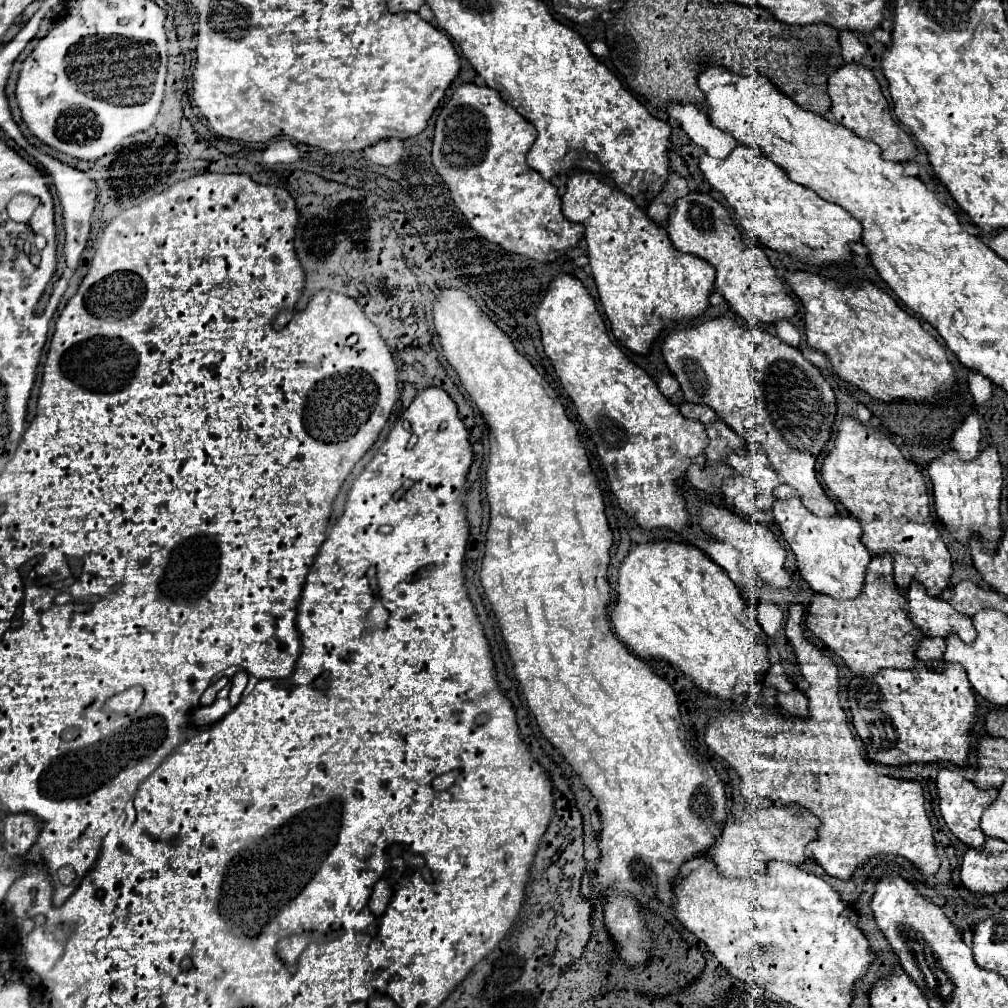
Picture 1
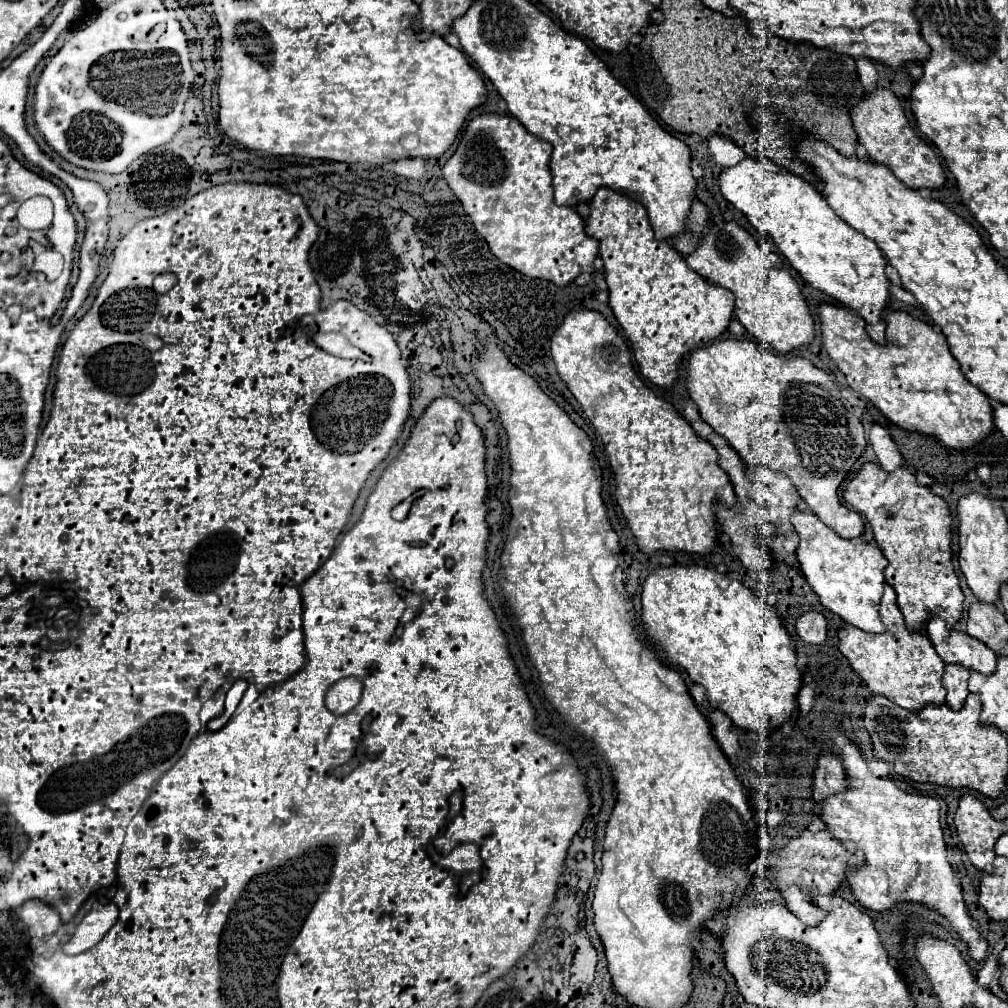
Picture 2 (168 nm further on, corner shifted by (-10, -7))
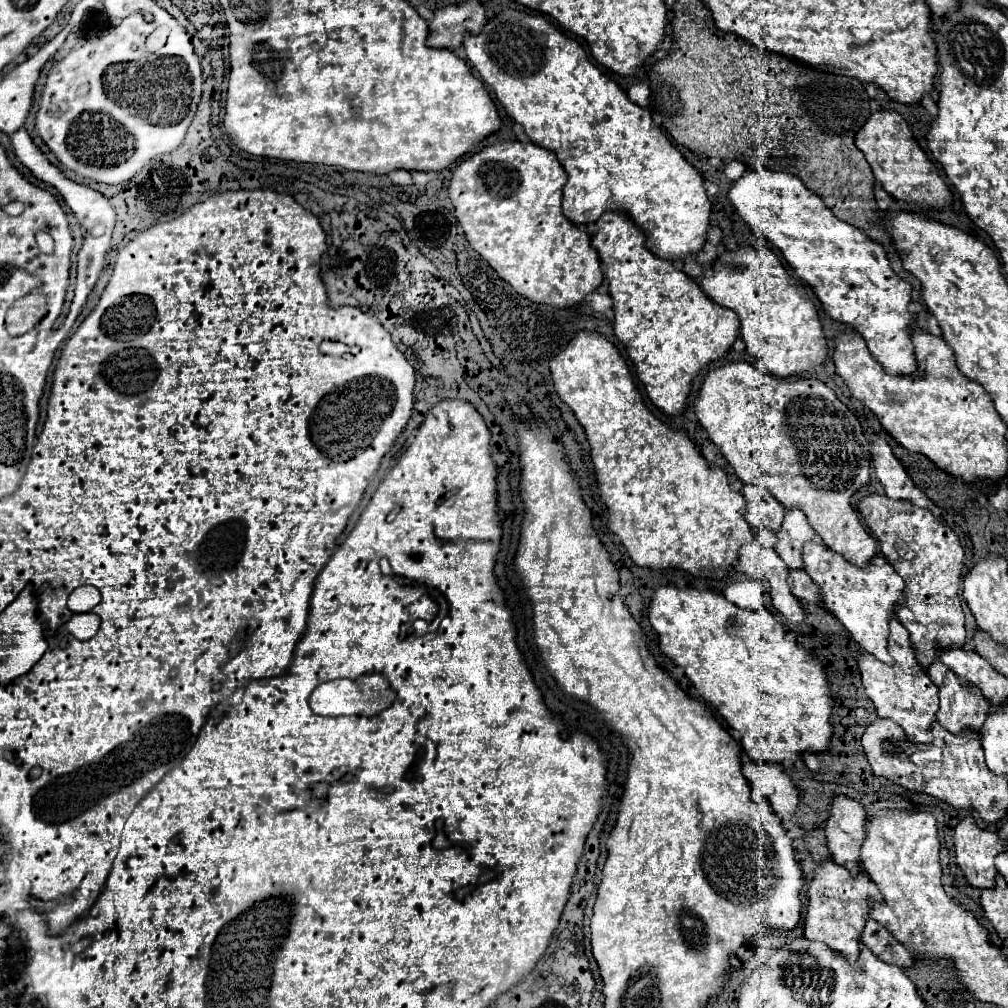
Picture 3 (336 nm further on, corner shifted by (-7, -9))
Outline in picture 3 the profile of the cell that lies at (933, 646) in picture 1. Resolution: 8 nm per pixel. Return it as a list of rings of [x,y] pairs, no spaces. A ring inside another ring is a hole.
[[[947,671],[945,683],[939,687],[939,699],[939,725],[943,725],[953,735],[963,735],[965,731],[981,735],[983,723],[989,715],[989,703],[979,695],[977,689],[963,687],[957,675],[953,675],[953,671]]]

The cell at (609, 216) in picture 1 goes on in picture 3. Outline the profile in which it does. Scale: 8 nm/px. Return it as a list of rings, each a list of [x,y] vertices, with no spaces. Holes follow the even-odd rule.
[[[603,213],[597,221],[597,233],[591,243],[597,249],[603,263],[603,273],[609,279],[609,293],[615,311],[615,337],[625,345],[629,359],[635,363],[637,377],[645,385],[645,391],[655,407],[669,417],[683,413],[687,407],[693,379],[699,375],[699,371],[707,363],[721,359],[731,349],[735,339],[739,339],[741,327],[737,313],[713,303],[691,277],[675,269],[673,265],[657,259],[645,247],[645,235],[635,227],[633,221],[629,221],[625,213]]]

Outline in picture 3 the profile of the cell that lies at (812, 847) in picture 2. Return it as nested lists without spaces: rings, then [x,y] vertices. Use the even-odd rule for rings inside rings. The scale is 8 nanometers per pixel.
[[[823,861],[817,871],[813,885],[807,889],[807,917],[805,917],[805,937],[809,941],[821,941],[833,951],[839,951],[849,961],[857,961],[861,949],[859,941],[869,919],[871,903],[883,903],[883,895],[879,887],[867,877],[857,875],[853,877],[849,871],[843,871],[841,865],[835,861]]]

